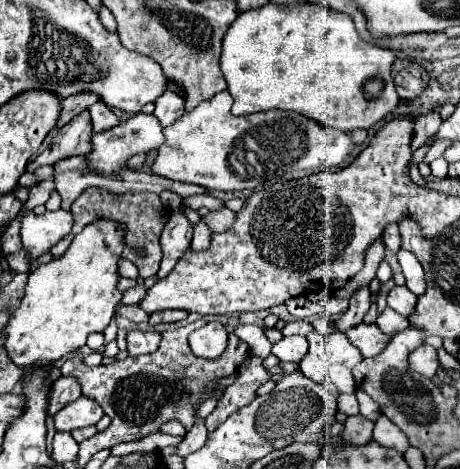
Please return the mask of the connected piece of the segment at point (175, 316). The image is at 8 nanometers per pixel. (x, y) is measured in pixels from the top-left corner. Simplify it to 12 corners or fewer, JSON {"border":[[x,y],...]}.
{"border":[[162,310],[150,314],[148,322],[156,326],[160,322],[186,320],[184,310]]}

